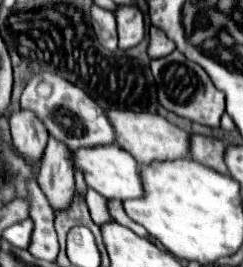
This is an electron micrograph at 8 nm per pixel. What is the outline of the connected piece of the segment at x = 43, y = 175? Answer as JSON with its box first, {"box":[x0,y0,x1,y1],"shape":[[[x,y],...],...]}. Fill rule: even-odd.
{"box":[38,136,74,210],"shape":[[[54,136],[48,138],[46,152],[42,156],[42,170],[38,174],[38,184],[48,196],[54,210],[66,208],[74,194],[74,164],[72,150],[60,144]]]}

